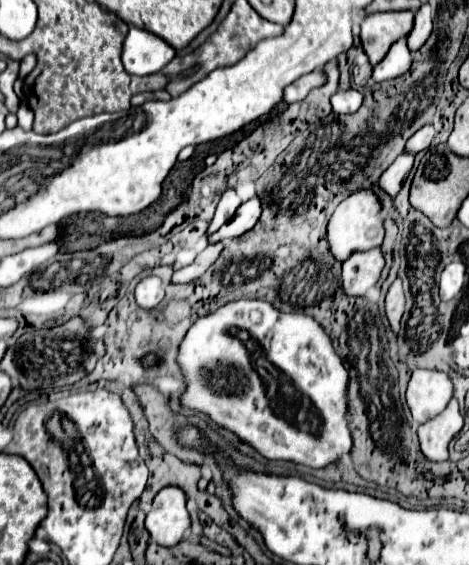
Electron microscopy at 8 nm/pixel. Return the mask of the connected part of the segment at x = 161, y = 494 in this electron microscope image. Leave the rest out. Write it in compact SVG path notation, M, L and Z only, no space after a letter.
M168 485L158 491L152 503L152 511L146 515L146 529L150 537L162 545L172 547L182 541L190 527L190 515L186 511L186 495L180 487Z

